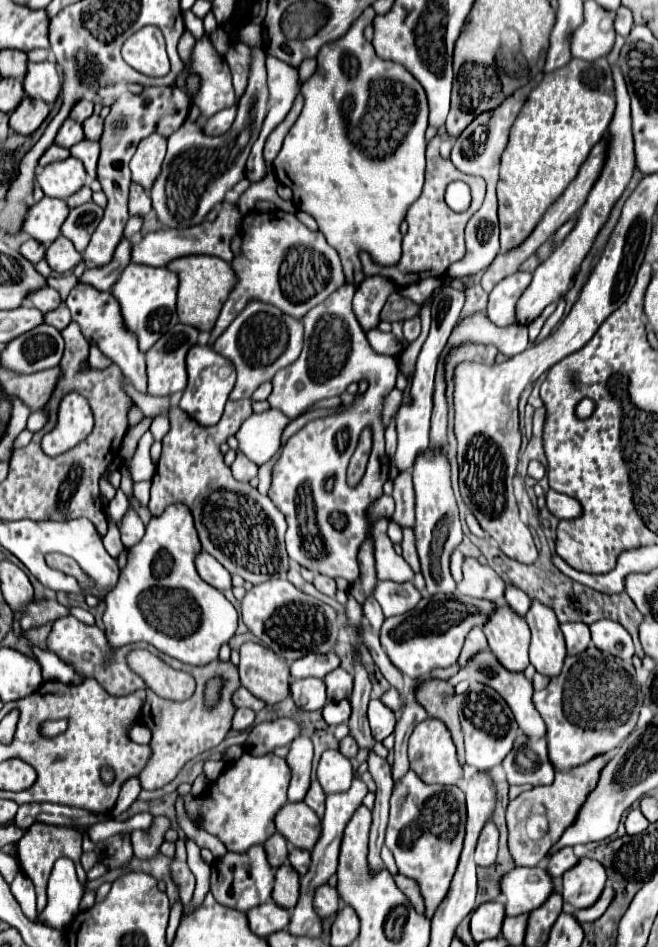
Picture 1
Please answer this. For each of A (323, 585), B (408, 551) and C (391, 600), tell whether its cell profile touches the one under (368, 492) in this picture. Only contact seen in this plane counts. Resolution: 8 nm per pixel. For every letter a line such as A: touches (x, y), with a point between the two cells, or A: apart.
A: touches (325, 575)
B: touches (408, 563)
C: touches (395, 581)

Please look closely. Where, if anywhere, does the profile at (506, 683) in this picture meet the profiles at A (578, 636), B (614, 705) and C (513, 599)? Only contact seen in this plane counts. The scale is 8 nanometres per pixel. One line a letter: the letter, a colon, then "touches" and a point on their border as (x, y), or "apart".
A: apart
B: touches (539, 713)
C: apart

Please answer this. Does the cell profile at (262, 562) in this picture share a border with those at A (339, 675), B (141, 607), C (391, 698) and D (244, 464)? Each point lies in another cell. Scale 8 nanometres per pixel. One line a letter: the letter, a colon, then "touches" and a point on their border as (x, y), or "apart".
A: apart
B: touches (192, 518)
C: apart
D: touches (237, 479)

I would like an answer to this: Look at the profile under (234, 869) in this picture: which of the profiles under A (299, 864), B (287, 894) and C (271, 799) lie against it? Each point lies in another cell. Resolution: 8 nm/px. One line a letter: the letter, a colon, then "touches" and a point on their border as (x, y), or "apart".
A: apart
B: touches (273, 884)
C: touches (247, 850)

